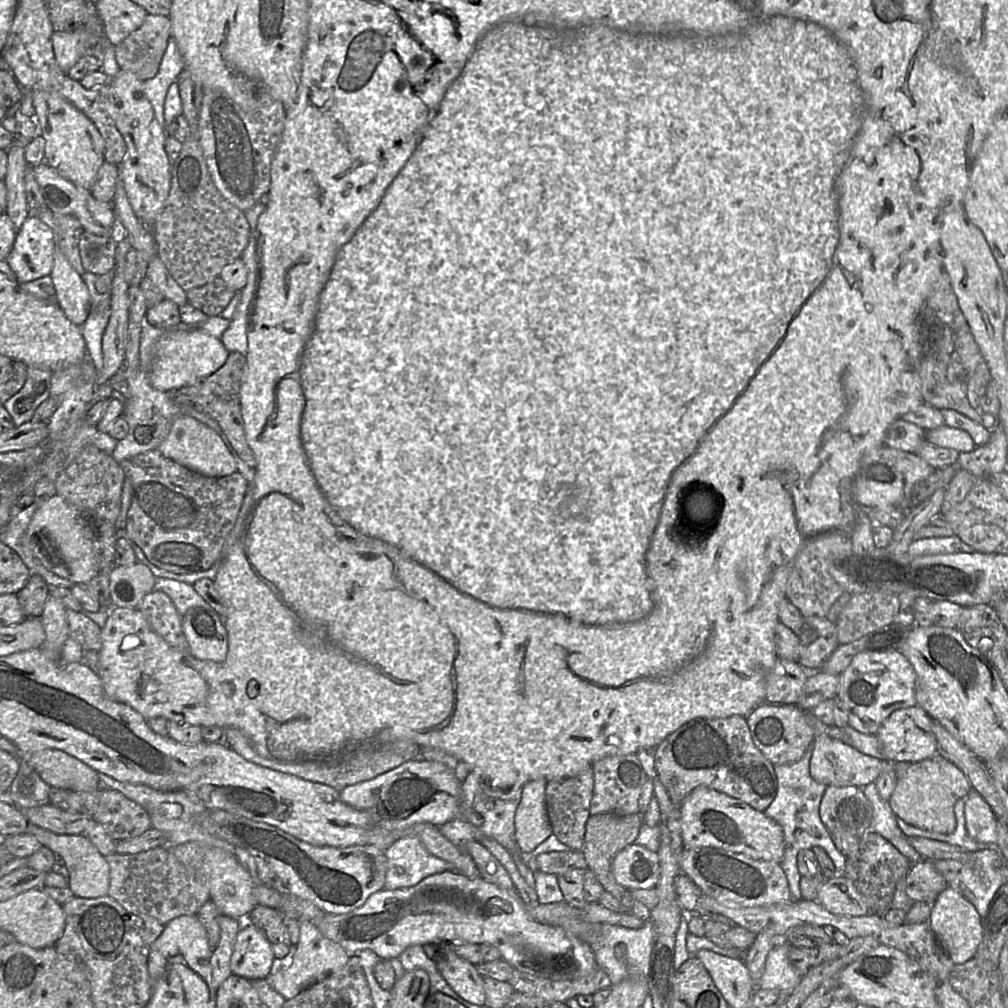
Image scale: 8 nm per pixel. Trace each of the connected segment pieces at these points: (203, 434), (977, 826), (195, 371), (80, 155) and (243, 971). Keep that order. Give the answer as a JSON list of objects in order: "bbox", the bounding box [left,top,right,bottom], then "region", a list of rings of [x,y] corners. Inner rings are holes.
[{"bbox":[158,415,237,477],"region":[[[181,415],[175,419],[167,437],[158,446],[161,454],[175,463],[206,477],[225,477],[237,472],[237,463],[220,435],[198,421]]]},{"bbox":[964,789,997,843],"region":[[[975,789],[967,795],[964,814],[969,837],[981,843],[997,843],[997,816]]]},{"bbox":[149,327,229,391],"region":[[[176,327],[158,332],[149,370],[150,384],[160,391],[175,391],[210,376],[224,365],[229,352],[221,340],[199,327]]]},{"bbox":[33,91,105,189],"region":[[[47,91],[33,92],[35,119],[45,139],[44,163],[64,178],[84,189],[91,189],[103,164],[105,145],[95,124],[73,104]]]},{"bbox":[231,923,275,979],"region":[[[244,923],[231,957],[232,974],[247,979],[266,979],[275,957],[272,944],[254,925]]]}]

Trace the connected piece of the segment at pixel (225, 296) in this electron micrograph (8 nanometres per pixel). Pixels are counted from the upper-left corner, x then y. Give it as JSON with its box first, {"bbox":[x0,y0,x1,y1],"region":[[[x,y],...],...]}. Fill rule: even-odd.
{"bbox":[187,277,236,317],"region":[[[217,277],[201,287],[187,291],[187,303],[209,317],[220,316],[236,292]]]}

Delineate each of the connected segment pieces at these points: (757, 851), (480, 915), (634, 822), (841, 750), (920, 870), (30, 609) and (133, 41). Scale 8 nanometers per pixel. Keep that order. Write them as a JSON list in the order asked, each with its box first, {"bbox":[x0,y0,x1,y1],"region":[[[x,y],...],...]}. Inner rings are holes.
[{"bbox":[680,786,785,864],"region":[[[698,786],[683,800],[680,813],[684,848],[712,847],[742,853],[756,860],[779,864],[782,861],[785,850],[782,827],[742,800],[706,786]]]},{"bbox":[313,870,598,981],"region":[[[454,870],[430,875],[409,888],[380,890],[373,893],[355,910],[346,914],[325,912],[323,917],[313,924],[325,938],[339,944],[350,955],[369,949],[380,959],[390,960],[398,958],[406,948],[413,945],[437,946],[443,942],[474,943],[497,947],[501,958],[516,970],[554,981],[577,979],[589,974],[598,966],[589,943],[560,926],[536,921],[529,915],[516,890],[502,889],[481,876],[469,878]]]},{"bbox":[581,813,644,913],"region":[[[602,813],[591,815],[586,822],[584,844],[581,851],[585,856],[587,869],[594,873],[605,891],[612,894],[620,902],[625,913],[632,913],[634,899],[629,889],[616,882],[612,874],[611,865],[618,852],[634,843],[639,835],[643,820],[644,815],[641,813],[624,816]]]},{"bbox":[809,734,896,787],"region":[[[817,734],[813,740],[813,753],[809,764],[809,772],[814,780],[826,786],[856,786],[864,787],[875,782],[886,767],[895,769],[896,763],[883,758],[866,755],[854,747],[825,734]]]},{"bbox":[905,859,948,902],"region":[[[921,859],[912,864],[905,877],[906,893],[914,901],[934,902],[948,883],[935,868],[933,861]]]},{"bbox":[16,574,51,618],"region":[[[31,574],[27,584],[16,594],[25,618],[40,617],[51,587],[38,574]]]},{"bbox":[115,14,170,81],"region":[[[148,14],[137,30],[116,45],[115,58],[120,69],[135,73],[143,81],[153,78],[170,37],[170,18]]]}]

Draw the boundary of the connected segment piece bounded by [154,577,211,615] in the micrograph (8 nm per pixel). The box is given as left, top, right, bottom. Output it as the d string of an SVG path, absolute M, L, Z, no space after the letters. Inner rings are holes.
M157 577L154 590L167 594L181 615L194 607L211 608L190 584Z

